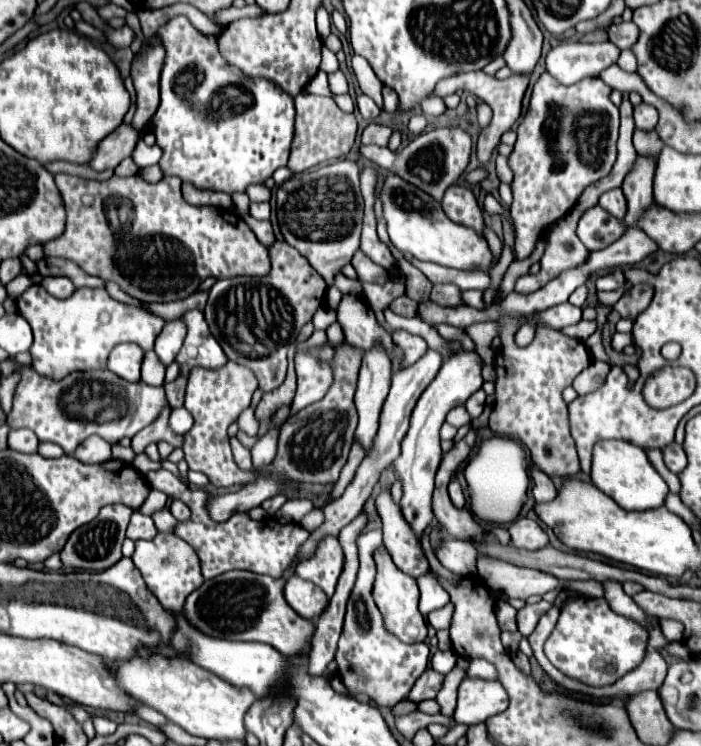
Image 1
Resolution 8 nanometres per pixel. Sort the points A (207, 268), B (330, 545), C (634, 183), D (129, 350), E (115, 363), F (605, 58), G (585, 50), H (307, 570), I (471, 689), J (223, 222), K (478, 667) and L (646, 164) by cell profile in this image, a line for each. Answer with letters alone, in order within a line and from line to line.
A J
B H
C L
D E
F G
I
K

